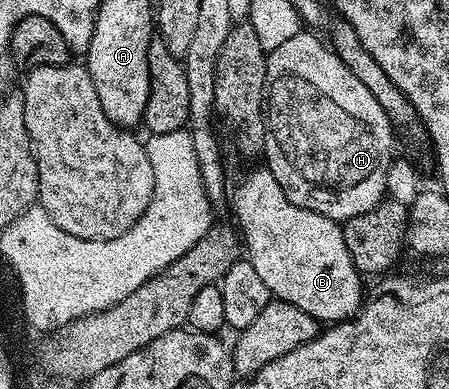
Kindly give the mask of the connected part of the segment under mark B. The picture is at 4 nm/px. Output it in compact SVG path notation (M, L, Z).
M267 168L250 171L234 186L230 194L231 206L236 213L235 225L246 251L246 261L254 264L254 269L272 293L273 299L294 304L294 308L302 308L302 312L306 312L320 324L347 322L360 313L366 290L364 294L363 288L360 287L362 275L356 269L354 260L350 260L350 252L346 252L344 228L341 223L313 210L290 204L286 192L282 192L282 184L274 180Z

